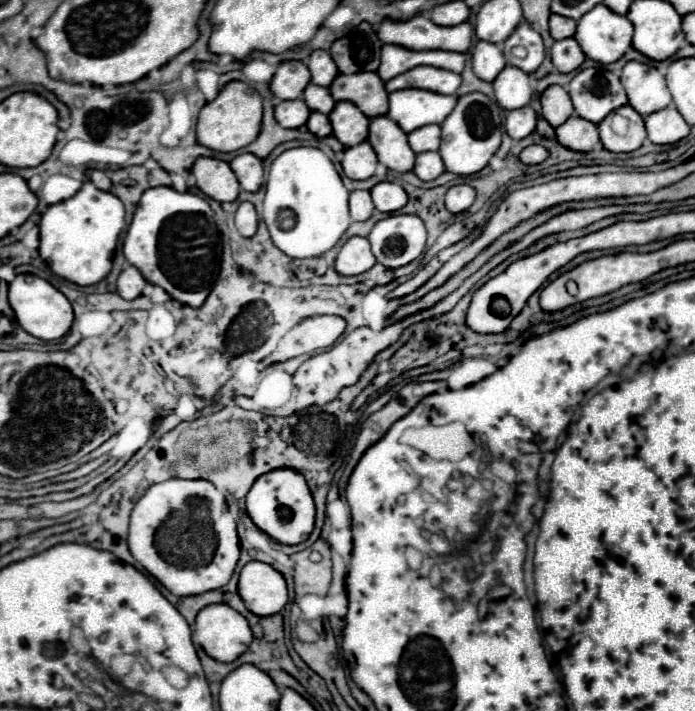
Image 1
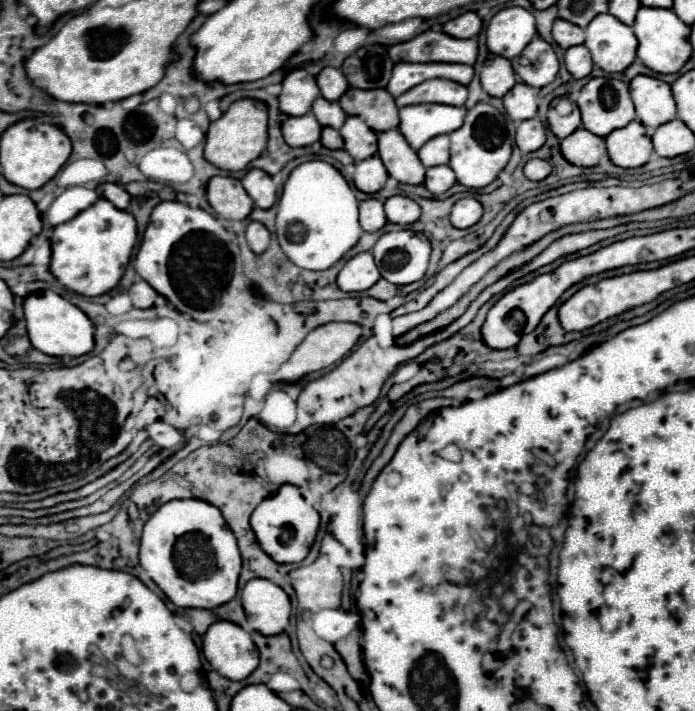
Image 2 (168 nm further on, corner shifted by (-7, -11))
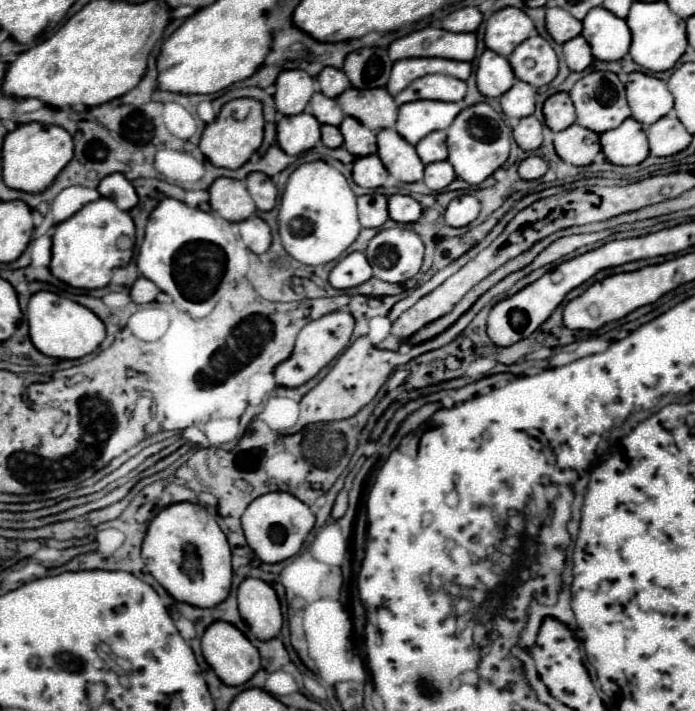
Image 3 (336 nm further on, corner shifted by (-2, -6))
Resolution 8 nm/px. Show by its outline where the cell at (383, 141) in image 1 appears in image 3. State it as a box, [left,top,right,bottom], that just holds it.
[377,128,425,182]

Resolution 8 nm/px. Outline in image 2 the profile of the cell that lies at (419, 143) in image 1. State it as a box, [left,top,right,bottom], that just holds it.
[418,135,448,167]

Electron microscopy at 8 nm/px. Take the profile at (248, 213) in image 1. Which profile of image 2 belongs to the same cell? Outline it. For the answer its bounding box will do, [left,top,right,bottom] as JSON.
[246,221,270,253]

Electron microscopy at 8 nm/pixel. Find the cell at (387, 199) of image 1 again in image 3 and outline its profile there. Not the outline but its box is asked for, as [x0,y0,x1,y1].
[389,194,421,224]

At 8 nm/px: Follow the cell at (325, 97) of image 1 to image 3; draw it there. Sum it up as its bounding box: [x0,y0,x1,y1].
[309,94,345,126]

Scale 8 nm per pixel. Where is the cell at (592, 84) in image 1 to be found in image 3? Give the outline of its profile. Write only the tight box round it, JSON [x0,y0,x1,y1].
[569,72,631,134]

